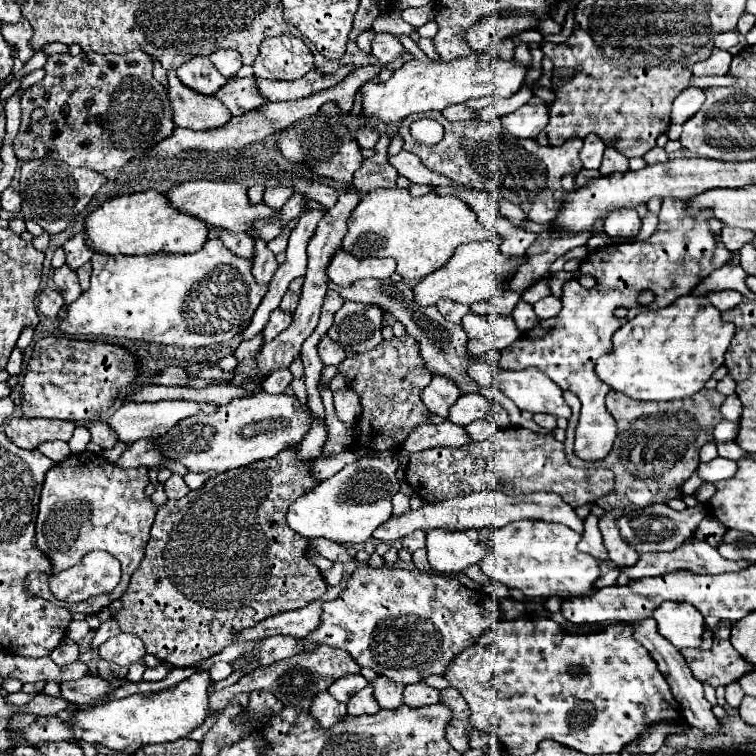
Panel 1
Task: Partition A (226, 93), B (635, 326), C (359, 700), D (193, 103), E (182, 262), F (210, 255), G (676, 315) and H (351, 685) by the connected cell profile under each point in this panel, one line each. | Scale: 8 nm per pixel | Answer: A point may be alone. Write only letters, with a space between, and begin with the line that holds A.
A
B G
C
D
E F
H

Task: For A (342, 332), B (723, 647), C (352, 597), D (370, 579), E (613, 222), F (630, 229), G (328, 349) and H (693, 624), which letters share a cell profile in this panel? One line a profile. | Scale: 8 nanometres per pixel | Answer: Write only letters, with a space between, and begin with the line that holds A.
A
B
C D
E F
G
H

